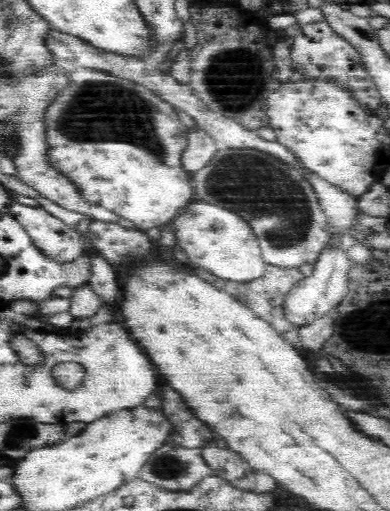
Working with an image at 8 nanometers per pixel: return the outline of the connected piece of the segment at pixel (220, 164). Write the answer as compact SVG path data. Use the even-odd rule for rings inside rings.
M249 146L228 147L225 150L216 151L206 166L191 171L190 176L192 176L190 182L192 182L196 200L214 202L216 206L234 211L245 219L259 242L263 259L268 265L283 269L298 269L302 264L315 265L321 254L326 251L340 249L340 236L338 232L333 232L333 220L325 213L320 197L309 181L307 169L297 161L290 164L270 152Z

